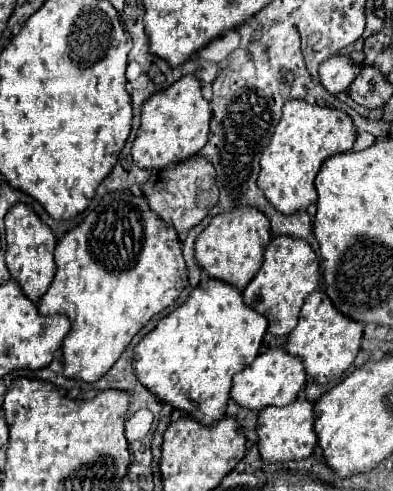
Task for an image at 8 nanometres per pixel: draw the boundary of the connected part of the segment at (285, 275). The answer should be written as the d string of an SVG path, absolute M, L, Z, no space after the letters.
M274 237L264 251L264 261L254 279L242 291L244 303L268 319L268 333L274 337L288 335L298 323L304 299L318 287L320 263L310 245L294 241L294 237Z

